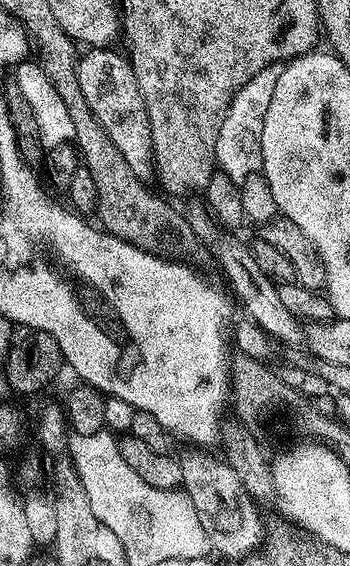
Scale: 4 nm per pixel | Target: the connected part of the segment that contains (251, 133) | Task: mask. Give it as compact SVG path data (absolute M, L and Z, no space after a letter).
M273 64L270 68L259 70L259 74L255 74L255 78L251 78L251 82L247 82L247 86L243 86L235 94L235 98L229 103L228 110L221 117L221 125L219 126L219 142L217 143L217 168L230 176L232 180L242 181L249 174L255 174L261 171L261 139L263 138L263 118L267 118L267 106L271 106L271 98L275 94L275 82L279 82L279 74L282 65Z

